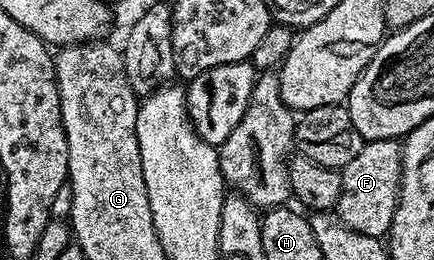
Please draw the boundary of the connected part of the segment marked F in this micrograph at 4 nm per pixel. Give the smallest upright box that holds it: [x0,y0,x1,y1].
[336,138,402,239]

